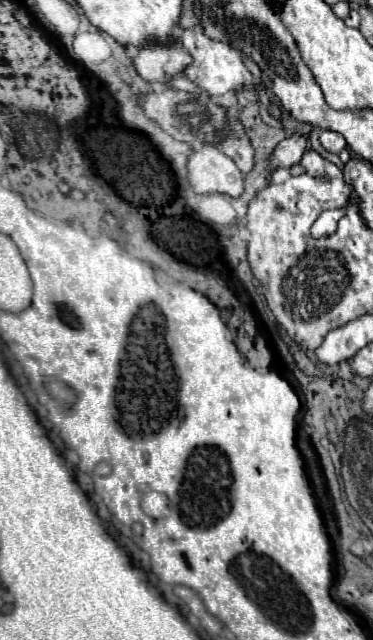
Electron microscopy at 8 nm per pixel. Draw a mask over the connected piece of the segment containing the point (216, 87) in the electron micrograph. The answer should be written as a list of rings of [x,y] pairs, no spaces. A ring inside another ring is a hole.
[[[184,30],[184,34],[180,36],[180,44],[190,52],[190,56],[194,58],[194,62],[184,70],[184,74],[194,80],[202,90],[206,90],[210,96],[222,96],[230,90],[238,90],[242,86],[252,84],[252,74],[250,70],[244,66],[242,62],[242,54],[240,50],[232,48],[226,42],[218,42],[208,38],[202,30]]]

